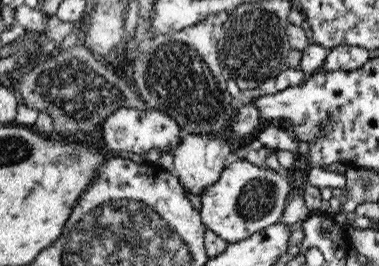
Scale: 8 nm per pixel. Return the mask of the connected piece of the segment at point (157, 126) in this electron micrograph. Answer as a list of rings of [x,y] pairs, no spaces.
[[[121,107],[105,116],[101,122],[101,149],[111,152],[135,152],[147,158],[153,158],[160,150],[174,149],[181,144],[179,127],[168,113],[155,108],[127,108]]]

